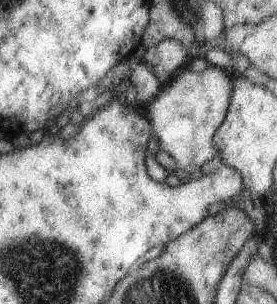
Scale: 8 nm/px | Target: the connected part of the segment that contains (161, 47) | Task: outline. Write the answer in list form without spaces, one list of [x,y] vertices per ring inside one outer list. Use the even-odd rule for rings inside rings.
[[[173,38],[146,48],[140,61],[152,70],[159,85],[171,81],[188,63],[185,45]]]

